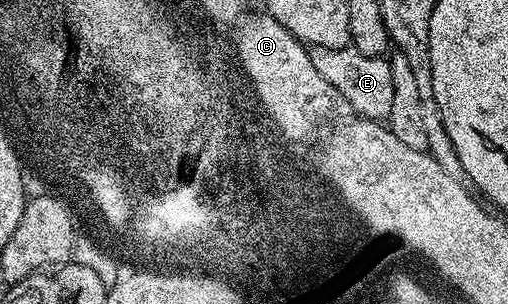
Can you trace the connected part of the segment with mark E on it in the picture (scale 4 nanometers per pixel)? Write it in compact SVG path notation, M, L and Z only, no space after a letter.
M353 47L345 49L316 49L310 50L313 67L318 73L333 83L340 98L352 109L352 114L368 121L382 122L389 115L389 107L393 105L393 71L387 57L370 57L361 55Z

